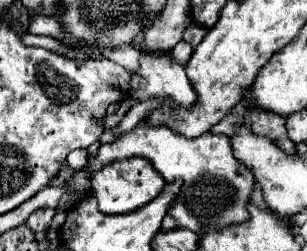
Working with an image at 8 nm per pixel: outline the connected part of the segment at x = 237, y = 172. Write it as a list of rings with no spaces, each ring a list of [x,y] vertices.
[[[140,122],[130,132],[122,134],[112,144],[102,144],[98,150],[98,156],[90,160],[92,172],[98,170],[102,164],[122,158],[142,156],[148,158],[154,168],[162,174],[166,182],[174,182],[176,178],[182,178],[182,190],[176,198],[176,204],[170,208],[170,216],[178,220],[178,226],[184,226],[196,234],[204,232],[206,228],[224,228],[230,224],[246,222],[250,218],[246,204],[250,200],[250,192],[254,188],[252,172],[238,164],[232,156],[232,148],[228,142],[228,136],[214,136],[214,134],[202,134],[200,138],[186,138],[180,132],[174,132],[170,126],[148,126]]]

